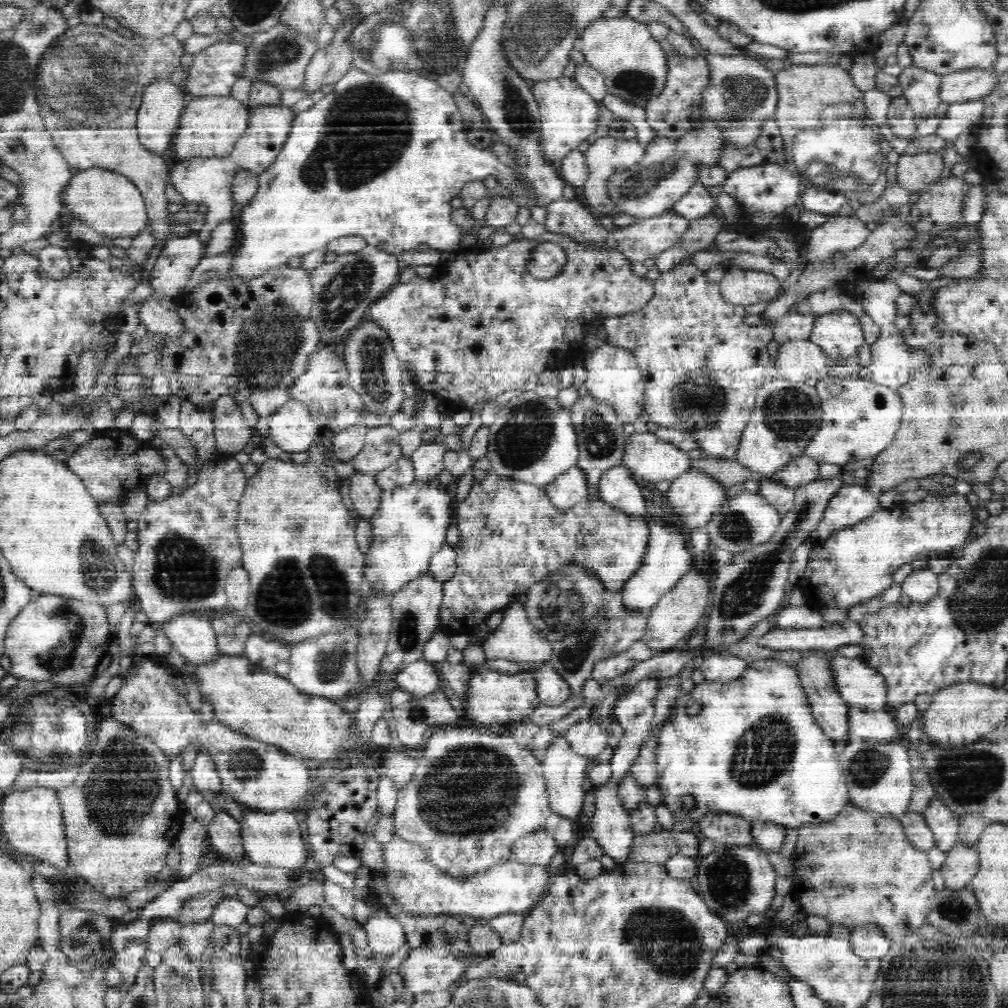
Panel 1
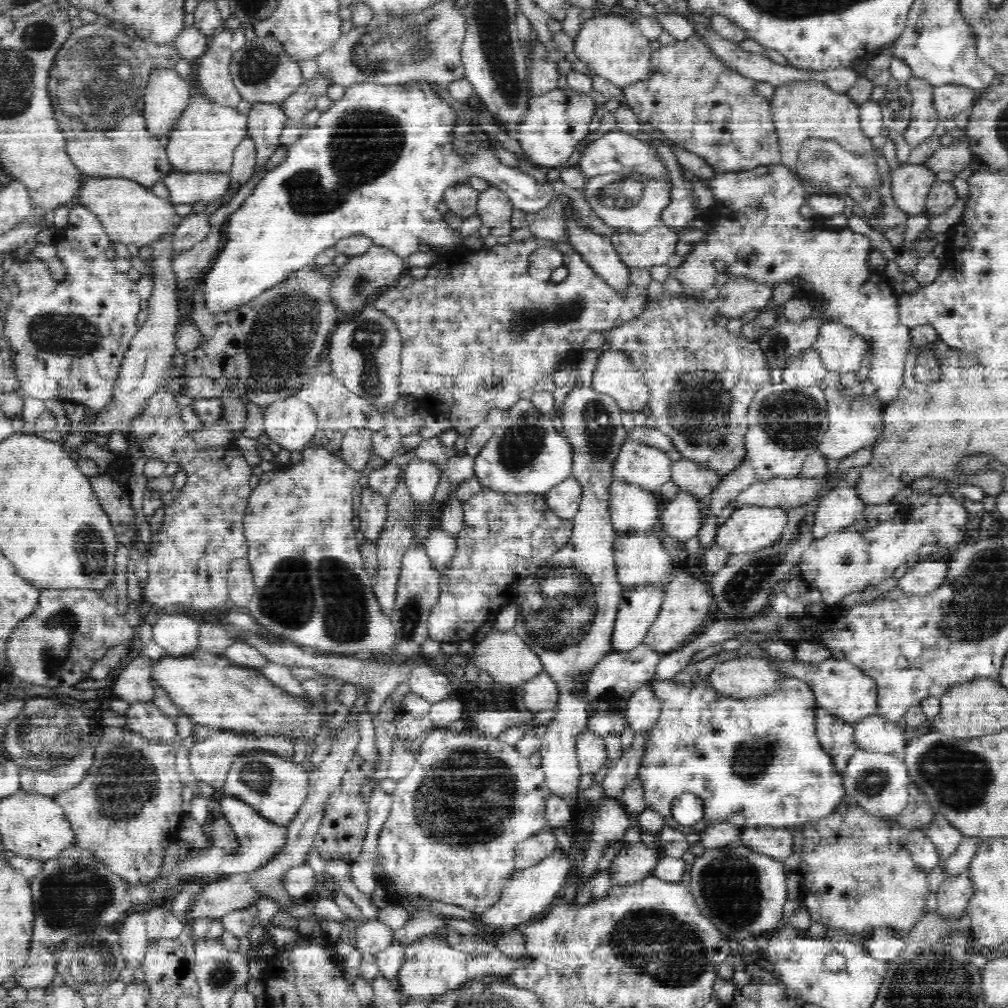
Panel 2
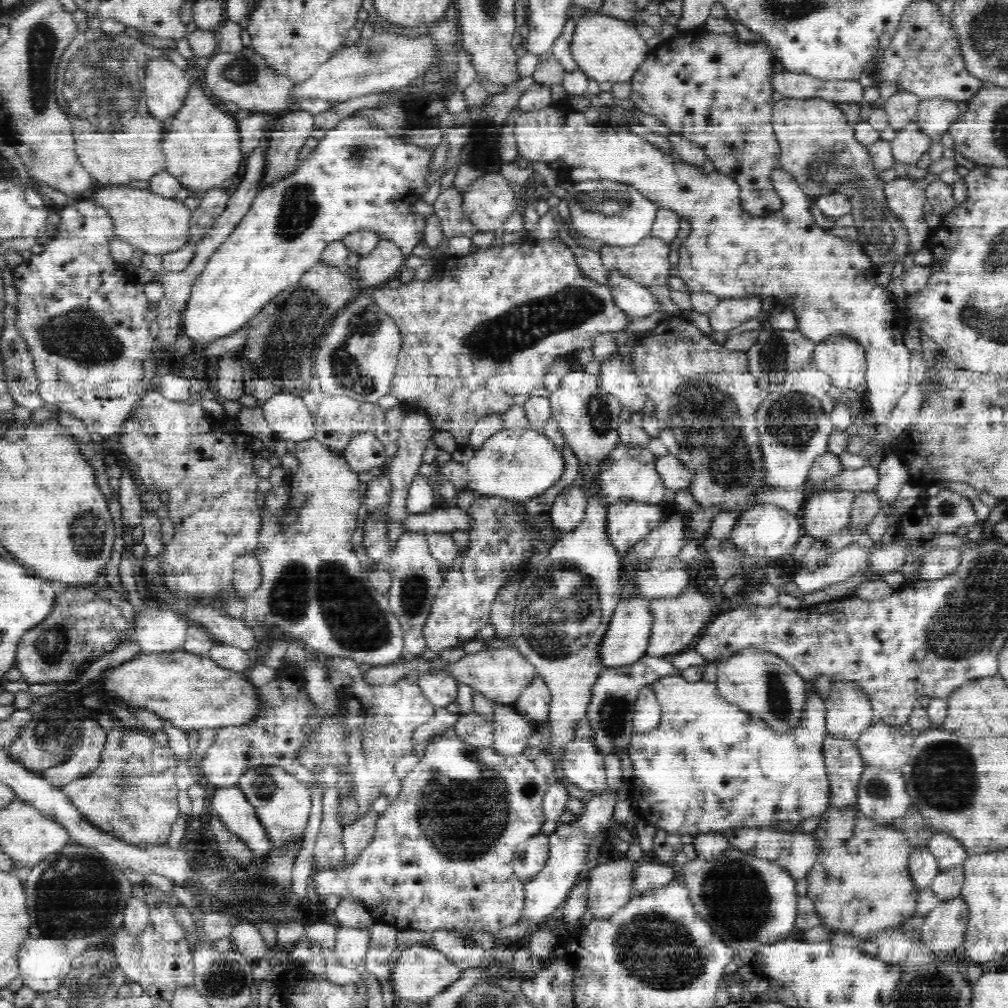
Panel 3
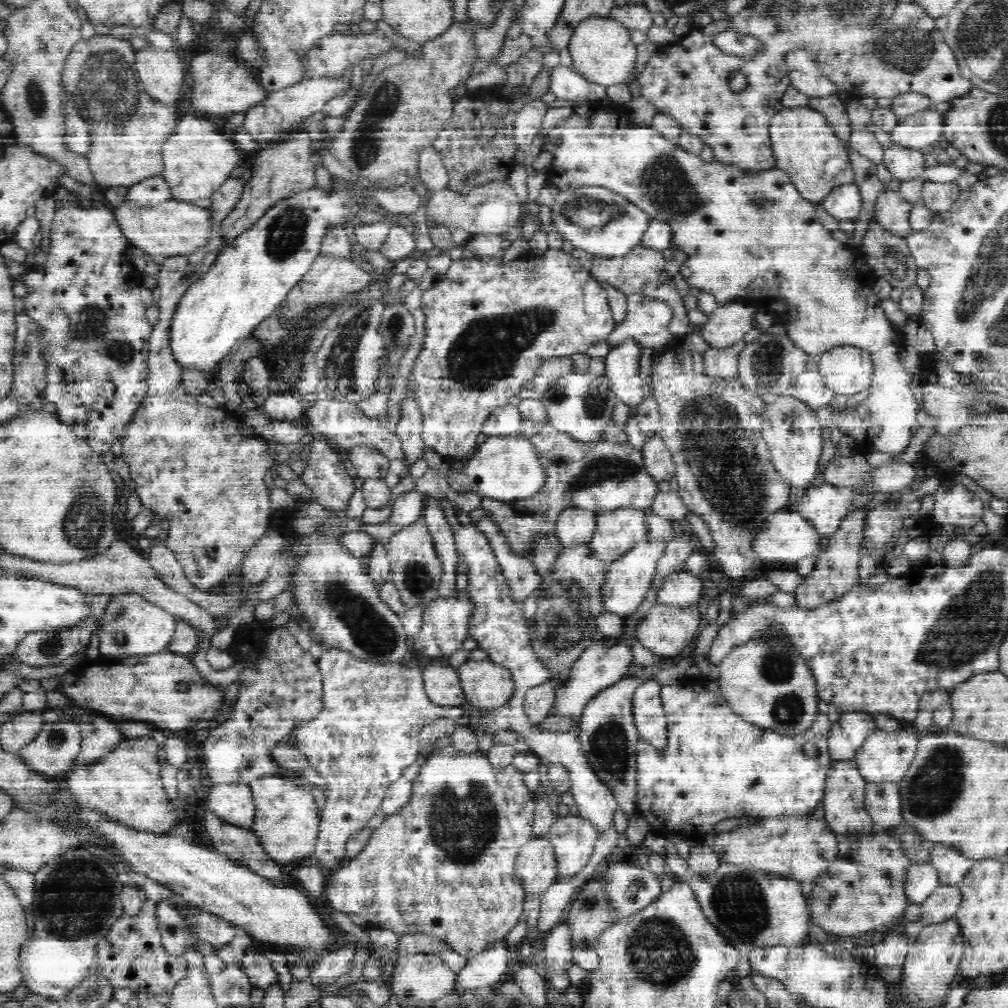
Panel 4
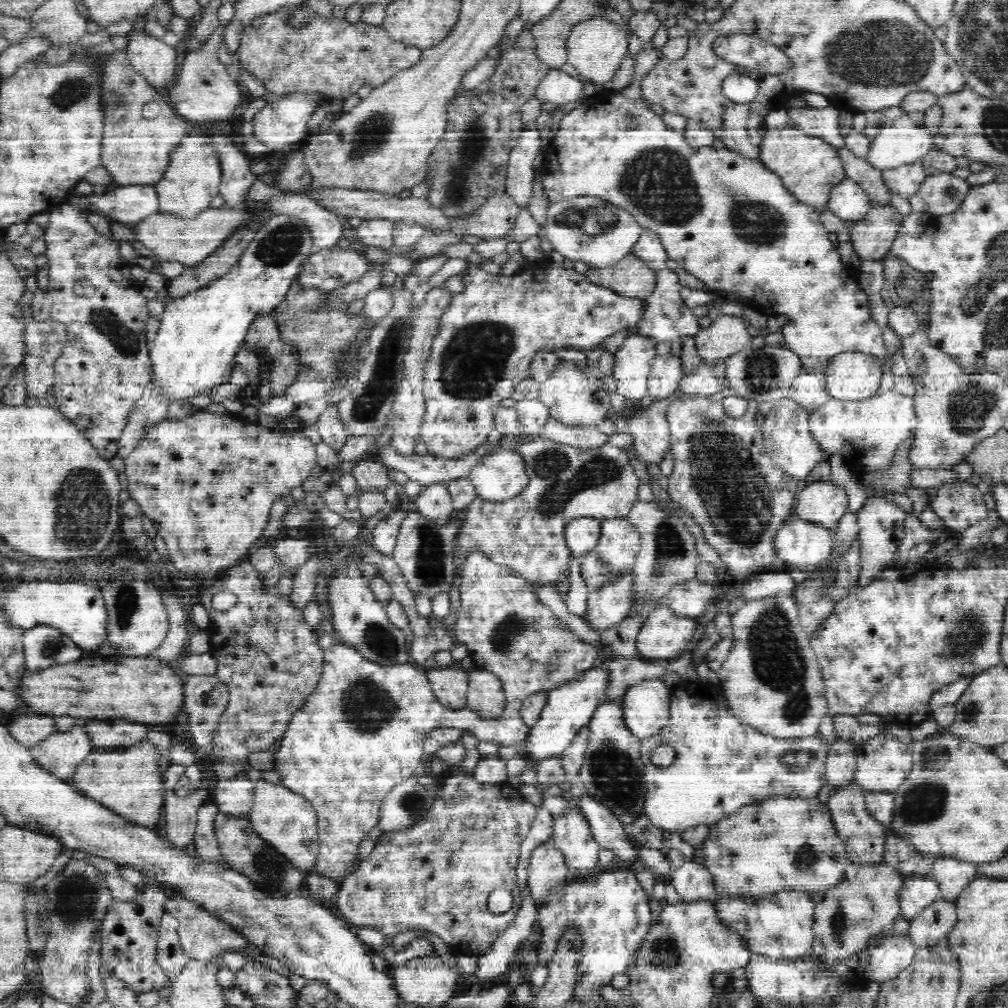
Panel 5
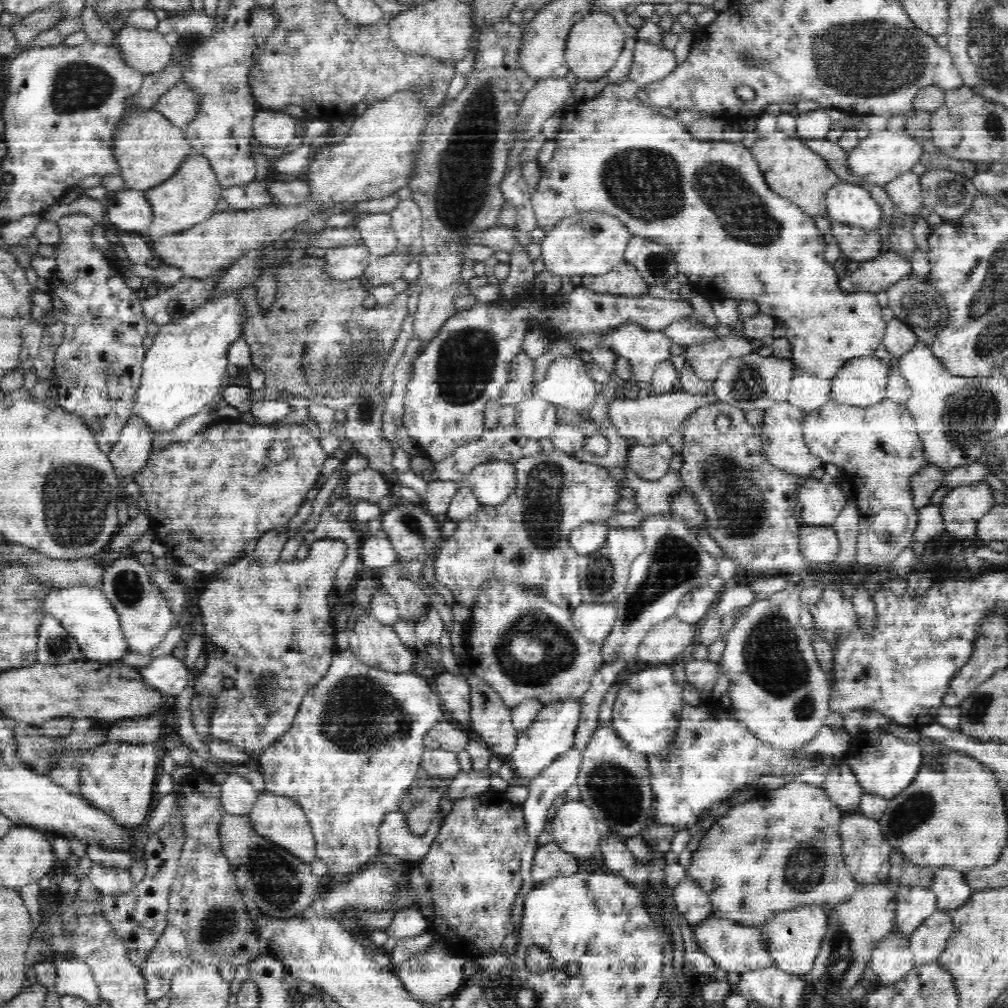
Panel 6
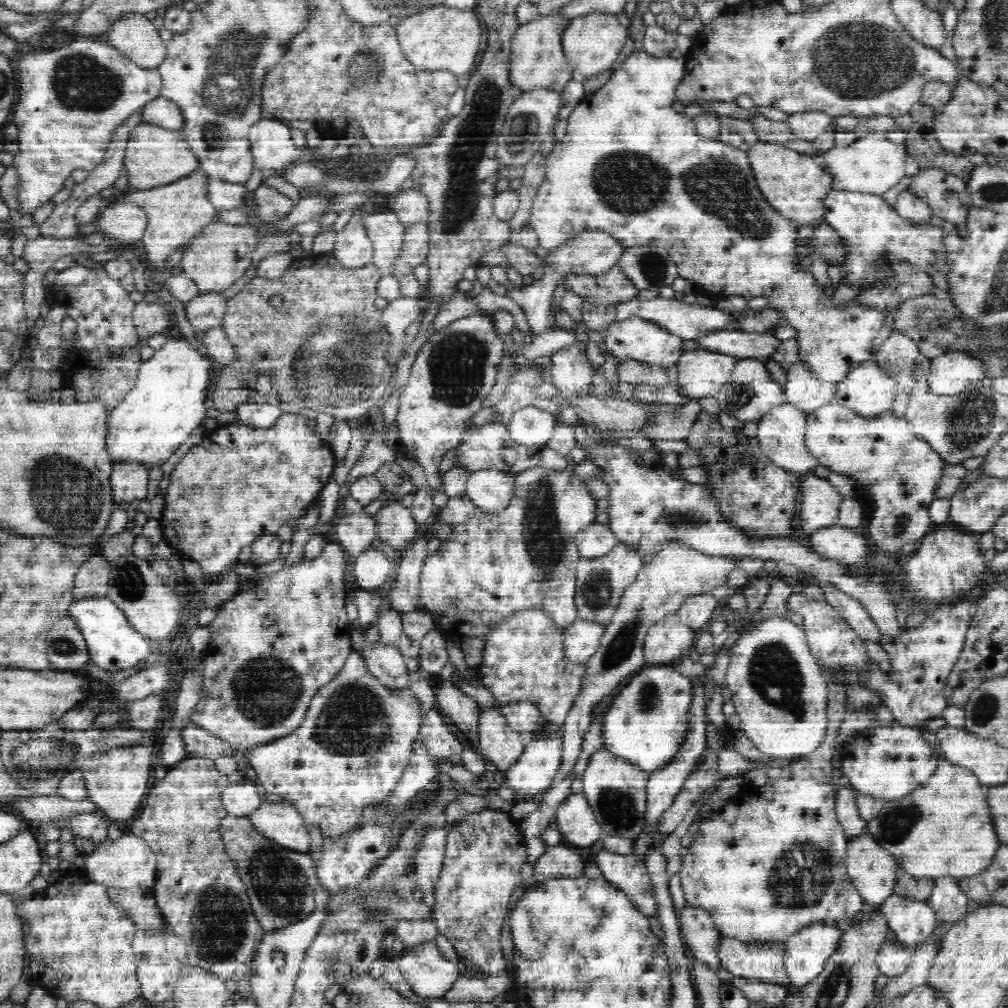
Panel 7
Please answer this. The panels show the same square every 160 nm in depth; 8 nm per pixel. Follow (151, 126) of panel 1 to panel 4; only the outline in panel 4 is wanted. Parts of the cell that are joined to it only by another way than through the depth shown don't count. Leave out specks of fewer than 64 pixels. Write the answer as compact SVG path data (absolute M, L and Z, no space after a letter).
M150 47L136 53L135 69L143 88L153 102L175 108L184 90L186 53Z

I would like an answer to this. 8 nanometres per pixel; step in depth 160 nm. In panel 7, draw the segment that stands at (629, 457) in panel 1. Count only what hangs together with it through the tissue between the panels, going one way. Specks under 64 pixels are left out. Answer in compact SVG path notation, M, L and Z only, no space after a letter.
M530 466L525 467L515 474L515 491L510 498L510 502L500 512L486 512L478 509L472 518L460 524L451 525L452 533L448 540L441 543L440 548L432 555L425 559L420 581L420 610L423 612L431 612L439 619L440 629L443 631L447 640L461 640L462 637L480 637L486 640L486 632L488 632L488 624L492 622L497 615L508 614L509 611L520 610L520 608L528 606L544 606L547 610L555 615L555 621L560 626L567 627L576 620L576 563L580 560L579 552L574 546L576 533L582 530L586 525L596 522L596 514L599 511L599 500L596 499L590 490L588 484L580 476L576 476L574 471L560 470L559 467L552 466Z

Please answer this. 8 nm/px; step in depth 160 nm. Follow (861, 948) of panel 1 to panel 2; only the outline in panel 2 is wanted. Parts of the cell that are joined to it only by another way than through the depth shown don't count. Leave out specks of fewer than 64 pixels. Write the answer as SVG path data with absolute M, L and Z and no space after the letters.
M884 926L876 928L871 935L863 936L864 949L870 957L881 961L892 961L904 950L904 939Z

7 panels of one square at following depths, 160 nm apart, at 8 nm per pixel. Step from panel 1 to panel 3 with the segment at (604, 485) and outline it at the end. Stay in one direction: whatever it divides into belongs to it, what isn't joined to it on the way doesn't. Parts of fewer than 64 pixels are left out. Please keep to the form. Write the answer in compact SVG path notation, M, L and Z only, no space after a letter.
M617 499L608 507L608 532L620 553L643 541L663 522L663 504Z

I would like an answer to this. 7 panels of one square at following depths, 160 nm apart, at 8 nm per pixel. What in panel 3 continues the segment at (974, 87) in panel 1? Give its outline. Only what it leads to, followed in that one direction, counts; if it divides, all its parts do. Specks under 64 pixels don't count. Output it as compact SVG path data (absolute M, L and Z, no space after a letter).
M941 96L922 99L916 119L929 134L942 135L962 116L958 110L958 102L962 102L960 98L942 98Z

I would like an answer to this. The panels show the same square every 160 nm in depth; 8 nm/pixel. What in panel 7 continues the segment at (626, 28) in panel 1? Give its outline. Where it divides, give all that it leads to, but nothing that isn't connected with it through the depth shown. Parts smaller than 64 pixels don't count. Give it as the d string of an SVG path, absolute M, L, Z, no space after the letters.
M592 13L573 17L563 34L563 49L569 67L585 79L598 76L612 67L626 44L627 34L616 15Z

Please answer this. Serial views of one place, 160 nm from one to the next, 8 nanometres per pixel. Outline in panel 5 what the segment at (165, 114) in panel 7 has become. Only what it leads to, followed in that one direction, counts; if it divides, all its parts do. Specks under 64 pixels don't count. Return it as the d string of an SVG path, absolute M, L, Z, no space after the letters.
M220 24L199 48L184 54L178 77L176 77L176 84L169 92L168 98L171 98L176 113L196 125L204 121L228 121L238 108L243 108L248 102L246 88L234 81L229 67L222 64L218 57L220 43L223 41L222 28L224 27Z

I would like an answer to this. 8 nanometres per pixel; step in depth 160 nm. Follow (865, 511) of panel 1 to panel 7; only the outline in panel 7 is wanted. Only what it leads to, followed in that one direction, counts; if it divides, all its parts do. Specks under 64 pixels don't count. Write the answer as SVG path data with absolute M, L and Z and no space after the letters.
M813 473L804 475L799 493L802 500L798 516L800 526L807 535L837 524L843 497L827 478L817 477Z

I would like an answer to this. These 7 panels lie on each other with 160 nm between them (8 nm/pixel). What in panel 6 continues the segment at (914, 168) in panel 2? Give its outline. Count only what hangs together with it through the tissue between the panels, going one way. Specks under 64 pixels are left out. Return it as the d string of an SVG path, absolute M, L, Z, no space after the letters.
M831 221L831 232L840 243L843 256L855 261L864 261L874 258L882 252L882 232L880 232L879 223L876 228L862 228L838 221Z

